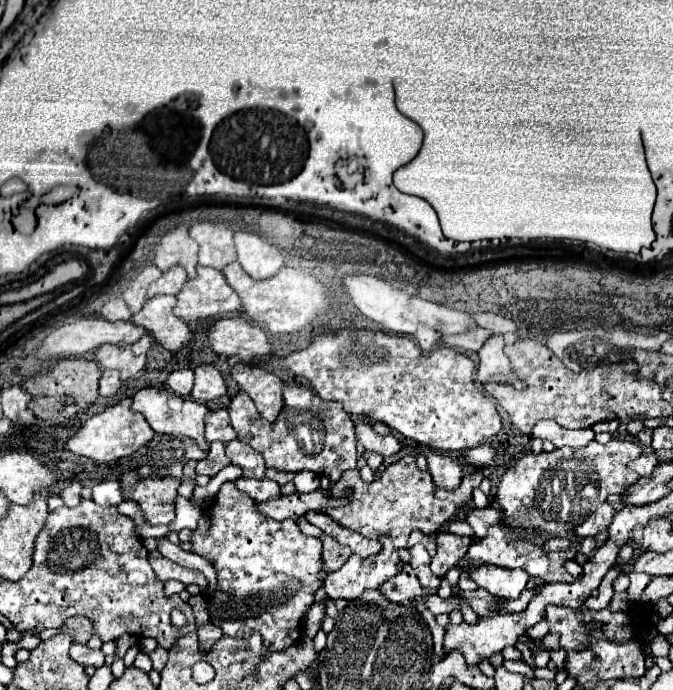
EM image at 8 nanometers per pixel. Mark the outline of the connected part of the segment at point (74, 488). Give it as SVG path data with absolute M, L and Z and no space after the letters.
M70 482L70 484L60 492L60 498L64 500L66 506L78 506L78 504L80 504L80 490L82 490L82 484L80 484L80 482Z

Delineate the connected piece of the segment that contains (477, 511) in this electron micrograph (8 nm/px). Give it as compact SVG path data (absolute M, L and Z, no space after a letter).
M486 506L486 508L472 508L466 514L466 522L472 526L474 536L482 538L490 526L498 524L502 520L502 512L494 506Z

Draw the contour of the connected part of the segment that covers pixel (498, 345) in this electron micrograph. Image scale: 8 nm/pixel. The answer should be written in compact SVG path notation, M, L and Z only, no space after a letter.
M492 334L486 338L482 348L478 350L478 360L482 360L482 368L478 364L478 380L486 382L494 374L502 374L508 380L516 378L510 368L510 360L504 354L504 338L500 334Z

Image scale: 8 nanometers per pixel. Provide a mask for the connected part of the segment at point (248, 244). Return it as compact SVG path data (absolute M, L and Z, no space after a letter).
M236 232L234 242L238 250L238 262L254 280L270 278L284 266L284 254L258 234Z

